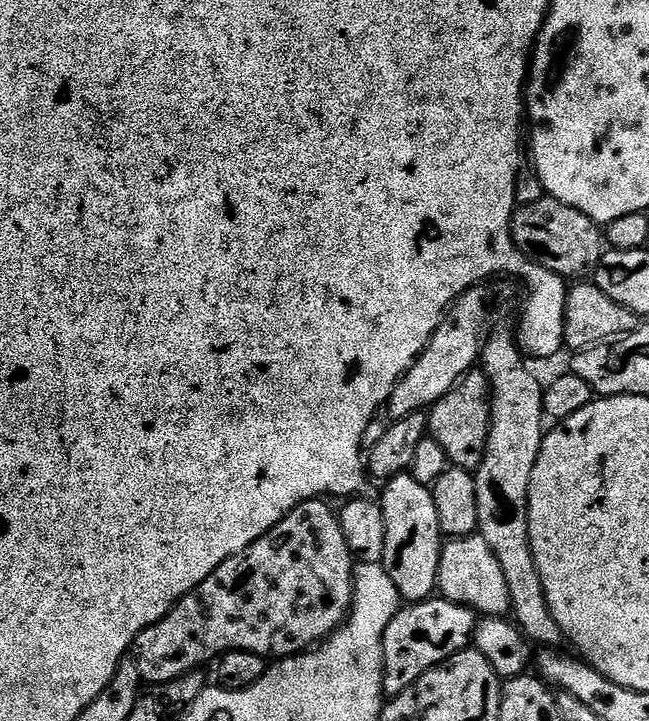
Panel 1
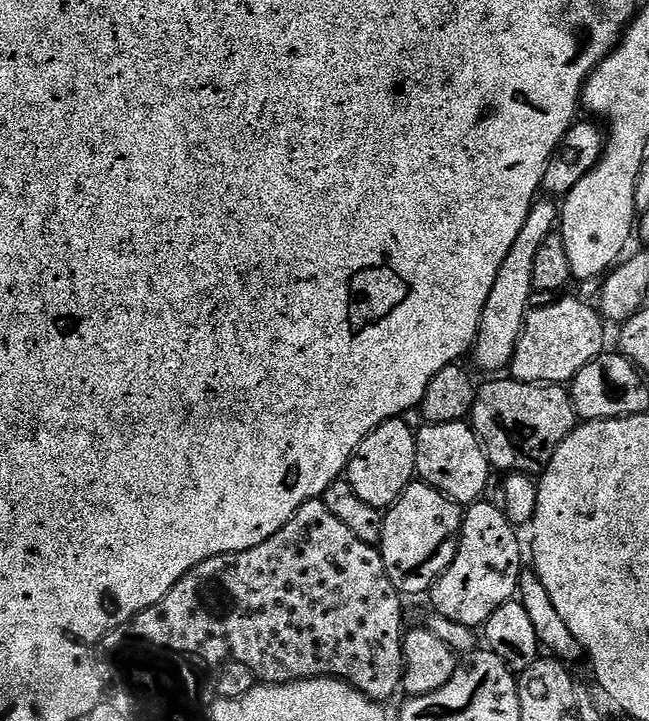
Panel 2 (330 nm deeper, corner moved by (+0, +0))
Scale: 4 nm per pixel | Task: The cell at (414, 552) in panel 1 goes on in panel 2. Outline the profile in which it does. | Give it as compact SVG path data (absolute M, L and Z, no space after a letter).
M402 418L387 420L382 422L365 438L358 446L356 453L350 458L346 479L350 486L354 486L354 494L362 498L362 502L367 502L369 506L381 510L387 510L392 507L392 503L398 499L403 492L414 482L416 476L416 432L414 428L408 425Z

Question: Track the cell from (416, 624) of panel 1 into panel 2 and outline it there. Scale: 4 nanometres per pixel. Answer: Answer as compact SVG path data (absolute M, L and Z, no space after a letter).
M477 502L467 509L464 524L460 527L460 549L456 551L454 562L436 580L430 589L432 604L448 620L461 624L464 628L479 629L507 600L517 595L520 586L520 540L516 537L517 529L504 514L499 503L484 504Z

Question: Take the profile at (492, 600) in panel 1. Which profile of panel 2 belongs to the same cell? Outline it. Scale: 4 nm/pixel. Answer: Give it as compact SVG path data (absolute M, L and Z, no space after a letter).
M413 482L401 496L392 503L392 507L384 512L382 538L378 545L382 554L382 562L386 562L386 574L390 574L390 582L405 597L420 596L429 591L439 576L454 562L456 551L460 549L460 527L464 524L465 513L461 505L454 503L448 496L423 482Z

